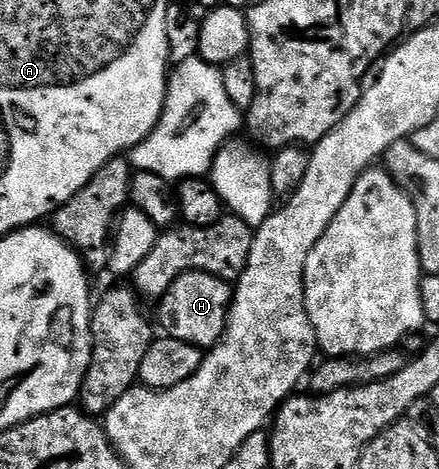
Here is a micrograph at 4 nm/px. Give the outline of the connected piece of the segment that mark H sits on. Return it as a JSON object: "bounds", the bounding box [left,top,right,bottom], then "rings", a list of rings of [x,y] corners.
{"bounds":[157,270,231,348],"rings":[[[191,270],[189,274],[181,274],[157,303],[157,325],[162,325],[166,329],[163,331],[176,340],[184,340],[199,348],[212,348],[217,342],[221,342],[222,333],[226,330],[231,297],[231,283],[217,278],[215,274]]]}

